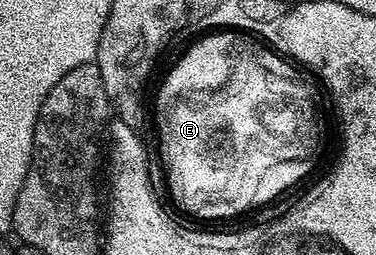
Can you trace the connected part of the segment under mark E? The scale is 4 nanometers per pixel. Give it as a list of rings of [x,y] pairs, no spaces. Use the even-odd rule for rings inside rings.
[[[210,33],[207,35],[207,37],[202,37],[199,39],[199,41],[192,42],[191,45],[183,51],[182,58],[180,58],[179,61],[167,71],[166,78],[163,79],[162,86],[160,86],[158,89],[158,98],[156,98],[154,101],[154,121],[156,124],[158,124],[158,149],[160,152],[162,152],[162,165],[164,168],[166,168],[166,185],[168,188],[170,188],[171,199],[174,200],[184,212],[191,213],[192,216],[199,217],[199,219],[202,221],[222,221],[225,219],[225,217],[238,217],[245,211],[245,209],[250,209],[253,207],[253,205],[268,204],[273,197],[278,197],[285,191],[285,189],[292,188],[293,185],[296,184],[297,181],[309,171],[309,157],[312,156],[318,149],[318,137],[316,134],[314,134],[314,97],[312,94],[310,94],[310,89],[308,86],[306,86],[305,79],[302,78],[297,71],[299,72],[299,70],[295,68],[295,66],[291,64],[291,62],[287,60],[285,56],[279,55],[279,57],[277,57],[277,55],[274,54],[268,46],[261,45],[260,42],[253,41],[252,38],[245,37],[245,35],[242,33]]]

